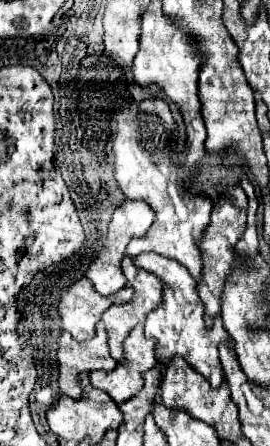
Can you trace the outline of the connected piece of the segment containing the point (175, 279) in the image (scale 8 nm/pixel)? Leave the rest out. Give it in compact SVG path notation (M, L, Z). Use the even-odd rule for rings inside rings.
M148 252L148 254L136 256L136 264L140 268L156 274L164 282L162 306L158 306L156 310L152 310L146 316L146 326L144 326L146 338L156 340L156 358L160 362L168 364L172 360L172 356L184 356L184 360L194 370L198 370L212 386L220 386L224 372L222 372L222 366L220 366L220 360L218 360L218 344L228 338L226 328L222 326L220 314L216 314L214 324L210 328L206 328L204 304L202 304L202 300L196 292L196 282L190 276L190 272L186 270L186 266L182 266L180 262L174 262L170 258L160 256L160 254Z

